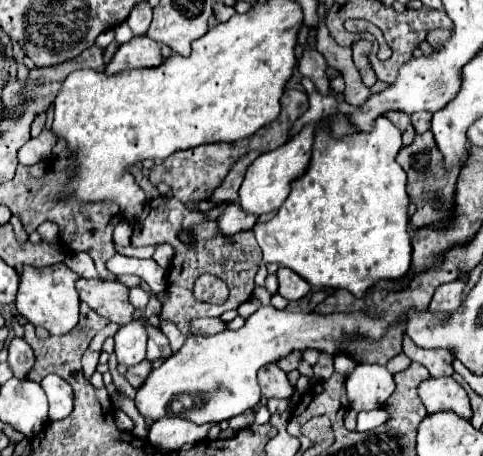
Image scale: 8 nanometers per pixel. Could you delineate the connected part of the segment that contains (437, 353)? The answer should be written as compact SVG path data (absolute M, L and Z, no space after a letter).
M403 336L403 352L411 360L423 364L431 372L431 376L451 376L453 374L451 354L443 348L433 348L433 350L421 348L415 342L411 342L409 336Z

